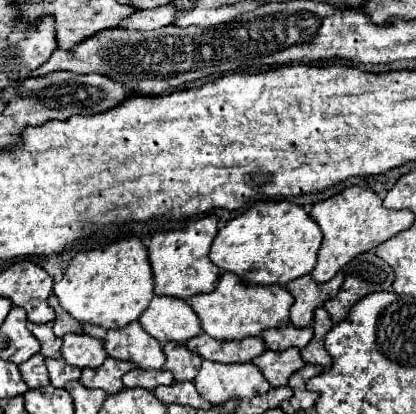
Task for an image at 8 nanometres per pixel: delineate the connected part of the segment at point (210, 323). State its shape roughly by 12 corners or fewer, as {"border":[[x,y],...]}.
{"border":[[225,272],[189,298],[217,340],[261,336],[289,324],[285,286],[257,286]]}

